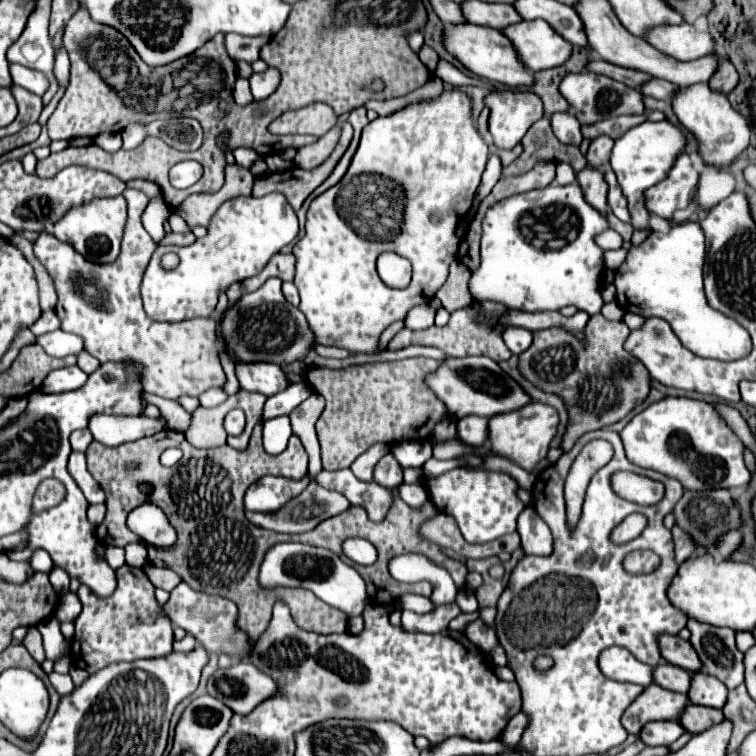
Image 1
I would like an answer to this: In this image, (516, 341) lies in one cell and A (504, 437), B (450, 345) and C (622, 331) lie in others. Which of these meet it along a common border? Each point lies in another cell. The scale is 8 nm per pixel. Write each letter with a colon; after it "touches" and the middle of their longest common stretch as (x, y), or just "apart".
A: apart
B: touches (504, 342)
C: touches (528, 346)

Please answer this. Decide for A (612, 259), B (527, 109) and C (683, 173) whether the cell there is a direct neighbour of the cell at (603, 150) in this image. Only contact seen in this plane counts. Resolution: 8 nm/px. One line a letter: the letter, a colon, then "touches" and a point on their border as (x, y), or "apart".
A: apart
B: apart
C: apart

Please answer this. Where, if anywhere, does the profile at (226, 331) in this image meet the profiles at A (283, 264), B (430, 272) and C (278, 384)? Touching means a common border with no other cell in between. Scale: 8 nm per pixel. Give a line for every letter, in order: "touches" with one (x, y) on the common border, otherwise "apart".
A: touches (276, 277)
B: touches (308, 323)
C: touches (258, 362)

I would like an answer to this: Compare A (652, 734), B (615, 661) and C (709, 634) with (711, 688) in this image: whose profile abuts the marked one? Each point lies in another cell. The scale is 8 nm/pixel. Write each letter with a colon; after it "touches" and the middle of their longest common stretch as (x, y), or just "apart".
A: apart
B: apart
C: touches (717, 678)

